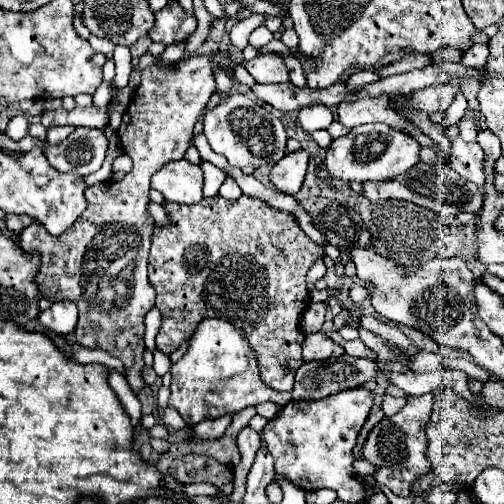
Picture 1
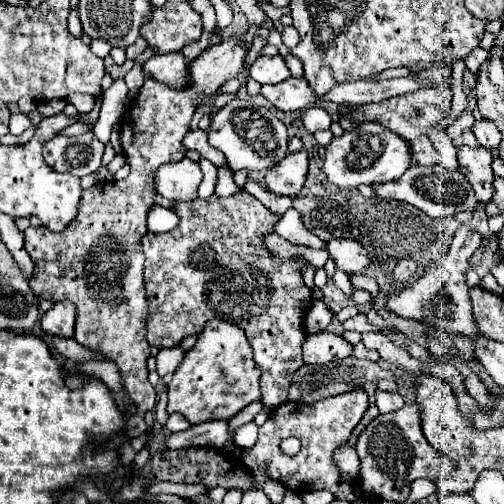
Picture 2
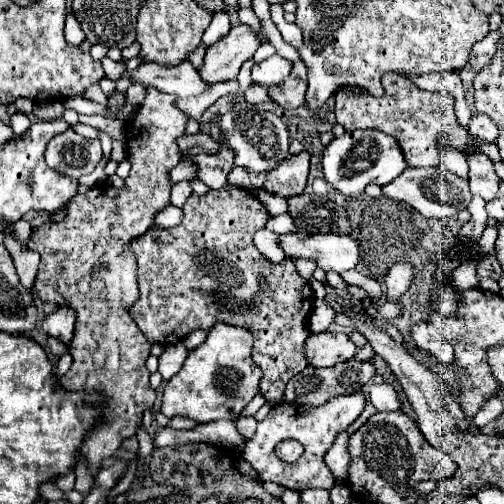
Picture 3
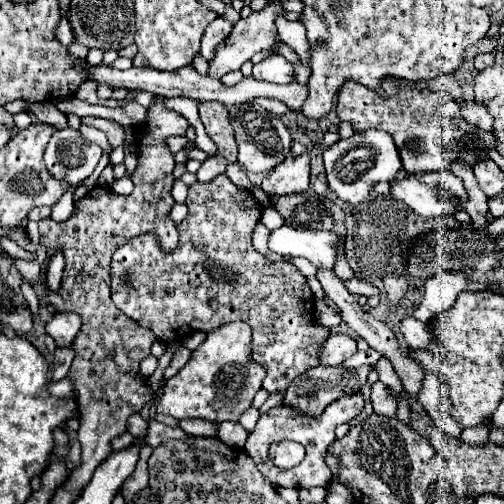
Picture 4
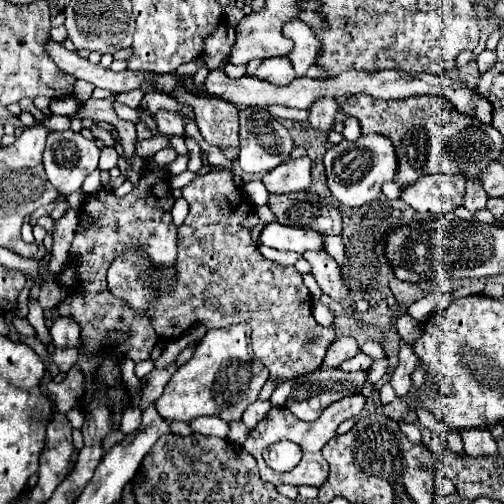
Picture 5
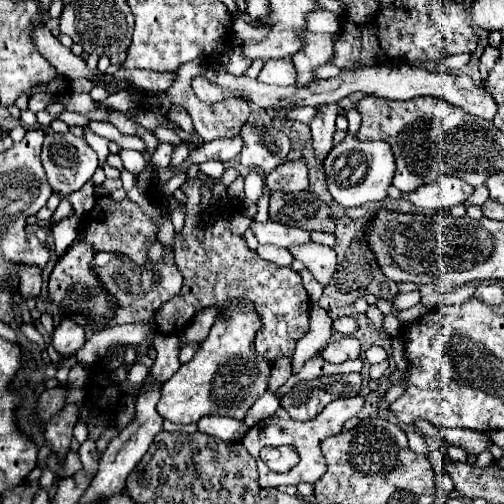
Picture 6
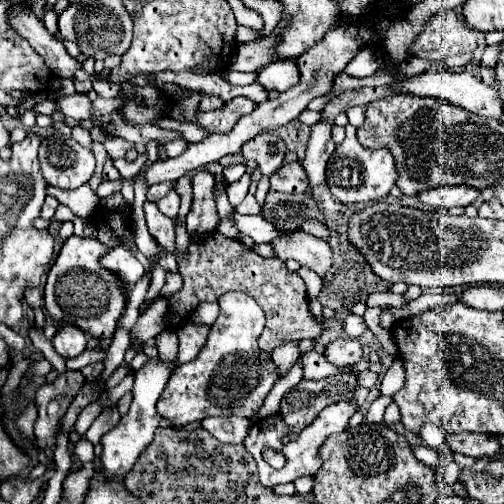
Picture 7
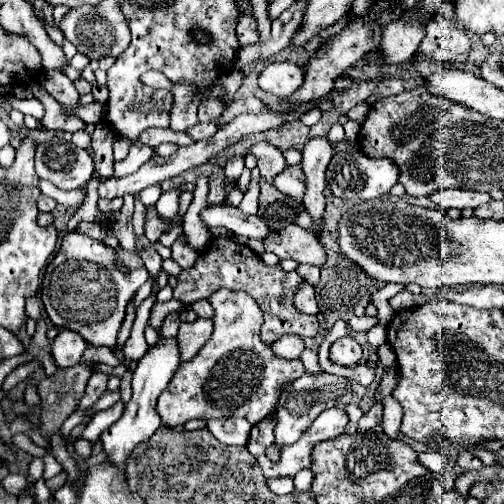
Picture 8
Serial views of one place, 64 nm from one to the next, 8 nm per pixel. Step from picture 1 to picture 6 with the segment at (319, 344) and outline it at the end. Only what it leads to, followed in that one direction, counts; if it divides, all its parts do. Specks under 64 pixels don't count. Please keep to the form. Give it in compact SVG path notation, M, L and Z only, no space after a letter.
M342 338L336 342L330 342L322 350L322 358L332 364L342 364L346 360L356 360L360 356L360 342L356 338Z

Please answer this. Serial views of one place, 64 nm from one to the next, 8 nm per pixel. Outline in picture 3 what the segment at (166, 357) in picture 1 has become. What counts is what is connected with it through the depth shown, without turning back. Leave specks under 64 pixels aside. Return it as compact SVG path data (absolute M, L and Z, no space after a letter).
M180 342L180 344L172 344L164 350L164 354L160 356L160 366L158 366L158 372L162 374L164 380L170 380L180 368L182 364L186 362L188 358L188 350L186 346Z

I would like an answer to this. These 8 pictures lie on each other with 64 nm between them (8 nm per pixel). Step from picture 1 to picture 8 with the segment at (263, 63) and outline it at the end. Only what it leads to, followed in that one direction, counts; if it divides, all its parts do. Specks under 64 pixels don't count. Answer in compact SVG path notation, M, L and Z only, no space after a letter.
M290 62L268 64L258 76L258 86L264 92L280 98L292 96L296 90L302 88L302 84L304 84L304 72Z

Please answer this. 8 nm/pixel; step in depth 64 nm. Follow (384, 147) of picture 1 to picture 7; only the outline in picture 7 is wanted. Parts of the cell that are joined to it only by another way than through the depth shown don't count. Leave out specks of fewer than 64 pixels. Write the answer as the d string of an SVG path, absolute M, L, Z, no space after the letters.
M346 126L346 138L340 146L336 146L336 152L332 154L332 160L328 160L326 168L326 182L330 192L344 204L360 204L370 202L386 196L390 188L396 184L396 164L388 150L376 150L368 152L358 140L356 140L356 128Z

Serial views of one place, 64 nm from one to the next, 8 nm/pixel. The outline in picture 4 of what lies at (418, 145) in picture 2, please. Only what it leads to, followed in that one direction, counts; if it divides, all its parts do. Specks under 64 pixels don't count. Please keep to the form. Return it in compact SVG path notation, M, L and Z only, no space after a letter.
M348 82L338 92L336 112L340 120L348 120L358 132L376 128L394 136L402 158L402 170L408 176L420 172L450 170L452 160L464 160L468 166L474 166L480 158L488 158L488 152L496 148L496 136L492 132L472 128L462 118L458 104L448 92L404 90L392 98L380 98L366 86Z

